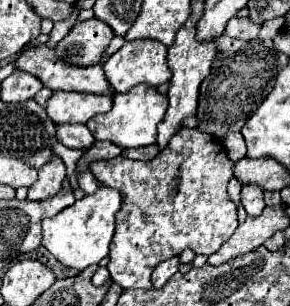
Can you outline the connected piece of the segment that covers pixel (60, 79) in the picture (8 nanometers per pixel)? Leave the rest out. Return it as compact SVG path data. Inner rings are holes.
M45 45L23 49L23 53L17 57L17 69L33 73L49 89L81 91L81 93L97 93L97 95L115 93L109 87L109 81L101 65L91 65L91 67L67 65L55 55L55 49L49 49Z

